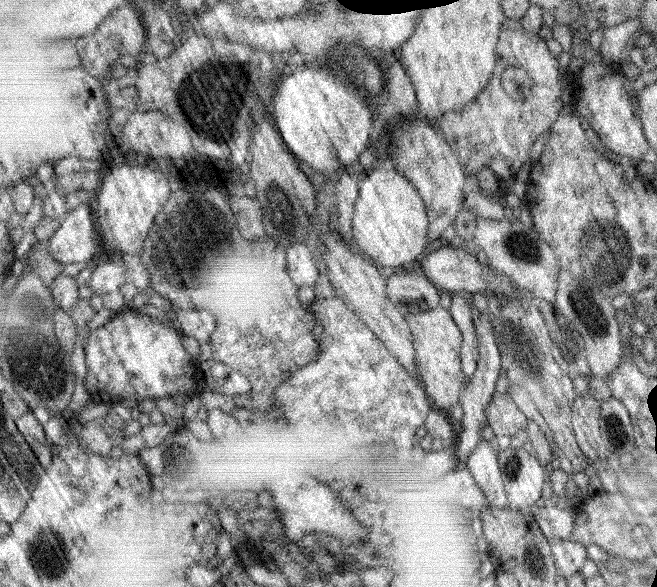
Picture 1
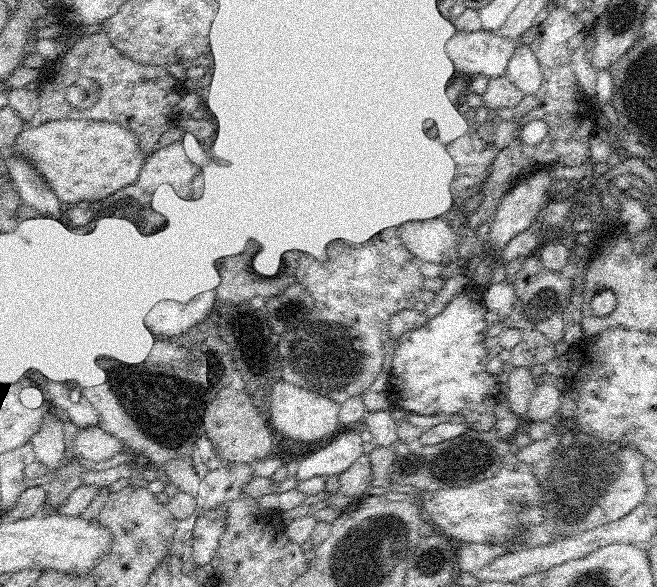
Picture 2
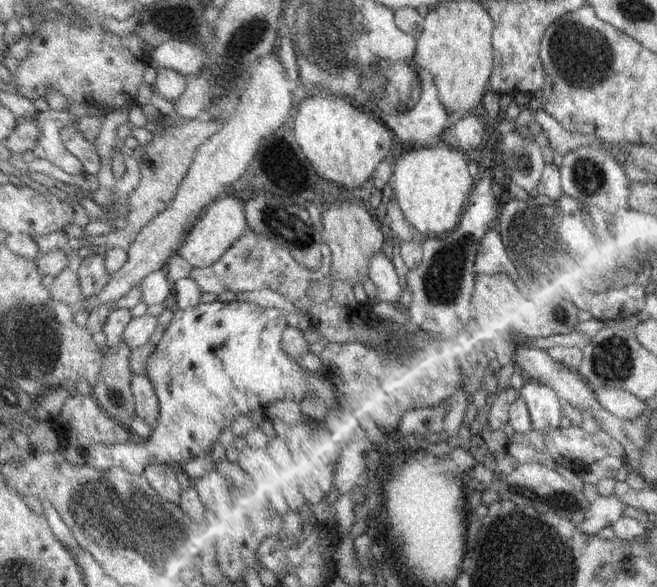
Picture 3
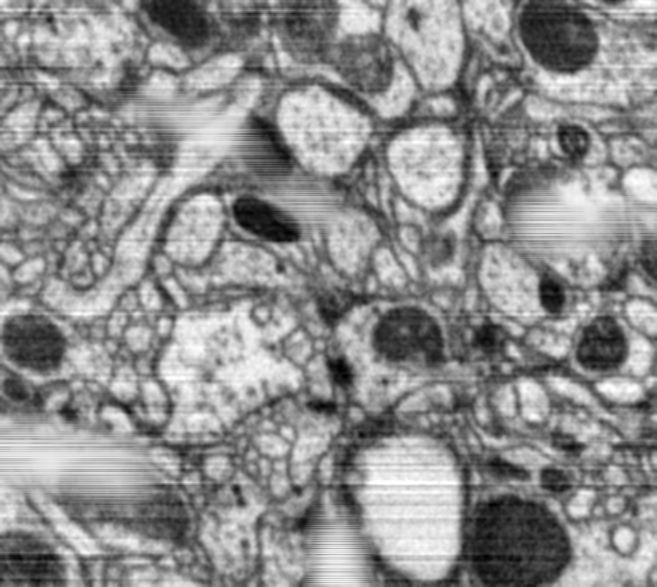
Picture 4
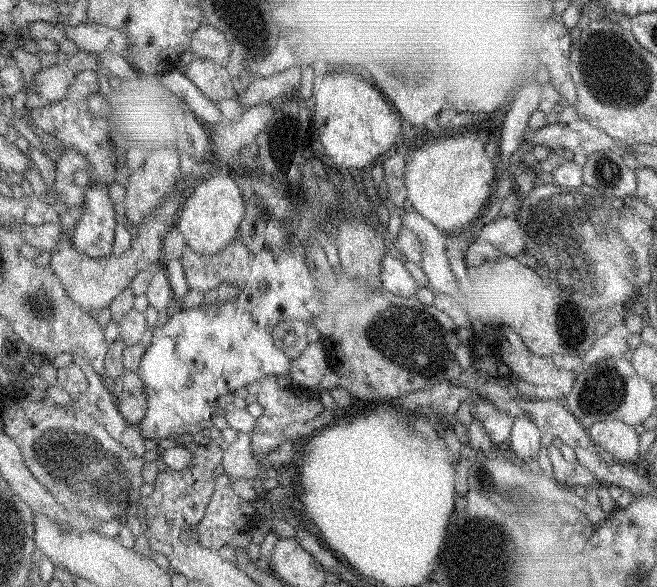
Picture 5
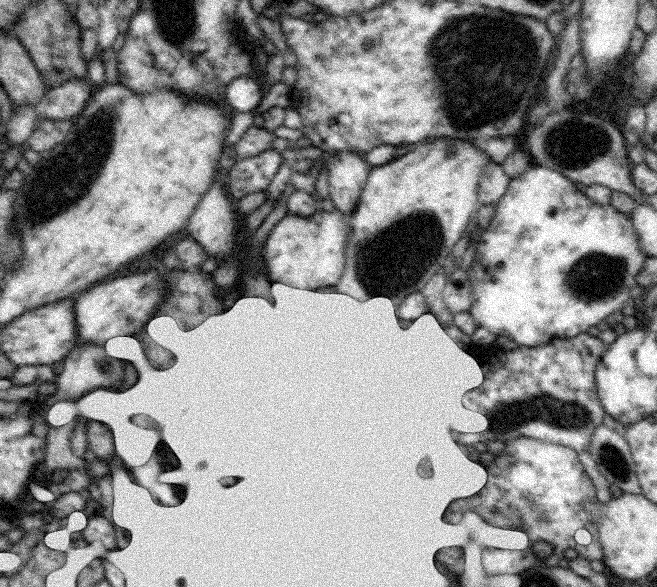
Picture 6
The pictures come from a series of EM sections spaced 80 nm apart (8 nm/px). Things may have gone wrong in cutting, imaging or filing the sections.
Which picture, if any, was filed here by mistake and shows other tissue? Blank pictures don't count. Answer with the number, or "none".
6

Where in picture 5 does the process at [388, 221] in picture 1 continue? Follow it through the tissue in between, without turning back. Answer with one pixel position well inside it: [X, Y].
[448, 182]

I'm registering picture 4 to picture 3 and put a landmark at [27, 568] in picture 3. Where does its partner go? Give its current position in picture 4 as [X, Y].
[16, 550]

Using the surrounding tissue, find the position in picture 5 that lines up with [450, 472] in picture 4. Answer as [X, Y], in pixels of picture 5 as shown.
[431, 476]

